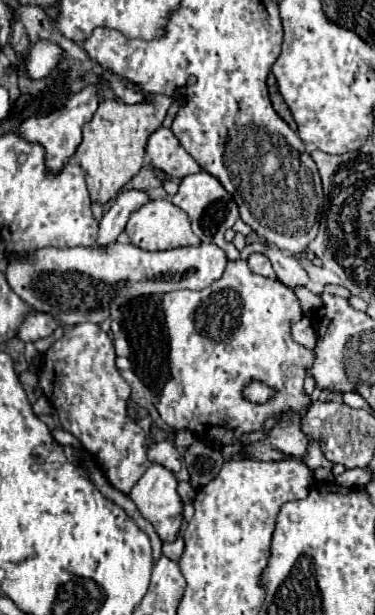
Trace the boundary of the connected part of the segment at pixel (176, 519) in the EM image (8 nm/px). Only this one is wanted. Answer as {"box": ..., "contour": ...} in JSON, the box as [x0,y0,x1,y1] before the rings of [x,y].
{"box":[129,463,183,541],"contour":[[[153,463],[143,475],[141,479],[135,483],[135,487],[129,493],[131,501],[137,505],[139,513],[155,527],[157,535],[161,537],[161,541],[173,541],[179,533],[181,527],[181,511],[183,511],[183,503],[177,495],[177,479],[171,471],[167,471],[163,465]]]}

